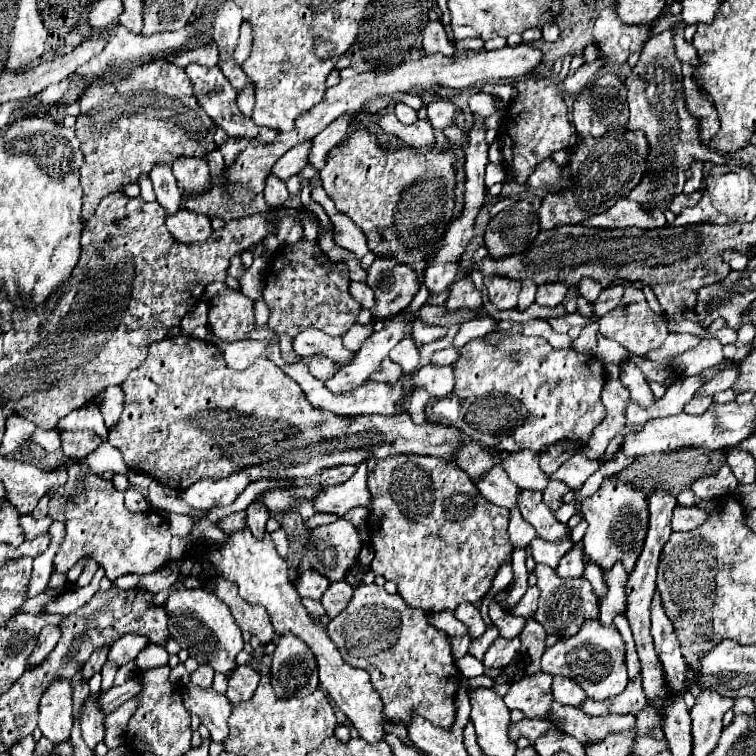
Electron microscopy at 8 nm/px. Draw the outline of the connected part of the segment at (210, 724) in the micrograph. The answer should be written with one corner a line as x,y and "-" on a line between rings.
188,683
184,689
184,705
208,727
214,743
222,743
224,737
228,737
228,717
232,705
224,695
218,695
214,689
200,689

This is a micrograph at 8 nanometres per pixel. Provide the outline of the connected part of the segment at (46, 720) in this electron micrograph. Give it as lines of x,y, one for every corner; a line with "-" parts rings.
68,679
54,681
40,699
38,727
50,743
62,743
72,729
72,685

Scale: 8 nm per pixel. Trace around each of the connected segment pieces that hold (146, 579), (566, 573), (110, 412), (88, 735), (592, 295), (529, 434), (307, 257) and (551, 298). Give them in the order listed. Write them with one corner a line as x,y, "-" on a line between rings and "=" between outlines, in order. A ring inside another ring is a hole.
174,567
174,571
170,571
170,573
164,573
164,571
148,573
148,575
142,577
140,587
148,589
148,591
152,591
152,593
158,593
158,591
162,591
162,589
168,589
178,577
180,577
178,567
=
576,543
560,559
560,565
556,567
556,575
568,579
568,577
582,577
582,573
584,573
584,551
582,551
582,543
=
112,385
102,393
102,403
100,403
100,411
104,417
104,425
110,429
112,425
116,425
120,413
124,407
124,393
120,385
=
88,697
84,701
84,711
82,711
82,739
84,743
94,749
104,739
104,715
96,709
96,699
98,697
=
584,279
578,283
578,291
580,295
588,301
588,303
594,303
596,297
602,293
602,285
598,281
592,281
592,279
=
514,335
496,345
472,339
460,349
460,359
454,363
456,385
448,397
432,399
426,407
430,423
442,423
460,429
468,439
482,443
484,447
498,451
522,451
530,449
538,453
542,447
562,439
576,439
586,443
592,429
604,419
606,411
600,401
600,391
606,383
604,365
592,357
582,355
576,349
554,349
542,337
-
512,351
520,351
518,357
506,357
=
300,241
294,247
280,247
274,255
280,255
272,261
270,273
266,277
266,287
264,287
264,301
270,309
270,319
268,319
268,327
276,333
276,335
290,335
292,339
306,327
316,327
320,331
324,331
326,335
344,335
354,323
356,317
360,315
360,303
356,303
350,293
348,293
348,269
340,267
340,269
330,269
330,267
320,267
314,263
312,253
314,253
316,243
308,243
308,241
=
540,285
536,293
536,303
546,307
556,307
562,303
566,289
568,289
566,285

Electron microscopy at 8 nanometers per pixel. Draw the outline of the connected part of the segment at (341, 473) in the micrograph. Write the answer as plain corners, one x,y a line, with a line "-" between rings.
336,465
322,469
322,483
344,483
352,477
354,471
356,471
356,467
352,467
352,465

